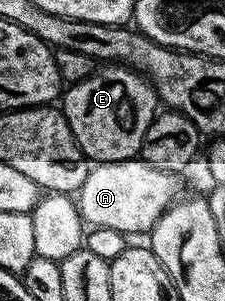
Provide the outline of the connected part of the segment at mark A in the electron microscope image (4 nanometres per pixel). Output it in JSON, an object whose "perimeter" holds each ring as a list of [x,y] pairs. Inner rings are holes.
{"perimeter":[[[140,157],[99,163],[90,166],[87,181],[76,192],[75,202],[82,220],[90,228],[106,227],[132,237],[140,231],[152,231],[159,217],[178,198],[181,183],[177,179],[180,178],[174,172],[159,169]]]}

